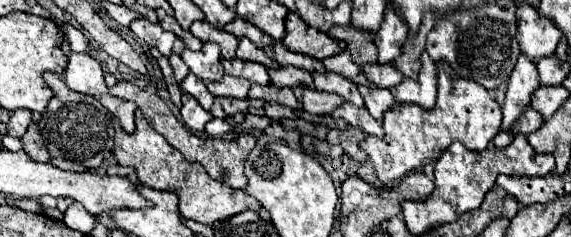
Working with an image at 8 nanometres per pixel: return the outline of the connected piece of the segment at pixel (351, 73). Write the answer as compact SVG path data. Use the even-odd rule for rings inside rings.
M345 50L345 52L341 52L341 54L337 54L337 56L331 56L331 58L325 58L323 60L323 66L329 70L329 72L335 72L335 74L339 74L339 76L343 76L343 78L349 78L353 84L357 84L357 86L369 86L369 80L365 80L365 76L363 76L363 72L361 72L361 68L357 66L357 64L353 64L353 60L351 60L351 56L349 56L349 52Z

